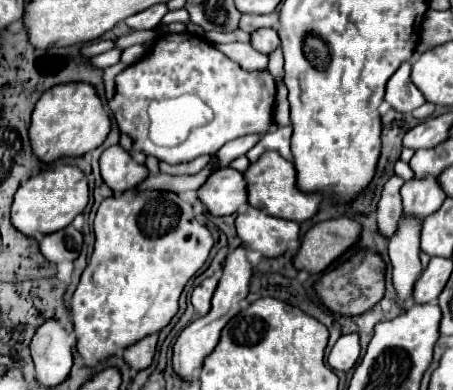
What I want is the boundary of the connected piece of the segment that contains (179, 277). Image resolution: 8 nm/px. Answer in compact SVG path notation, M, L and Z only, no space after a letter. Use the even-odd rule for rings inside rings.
M127 190L121 196L107 198L95 214L93 230L95 248L71 298L71 320L77 338L77 352L89 368L99 366L145 336L161 332L179 310L179 294L183 286L205 264L213 248L211 232L195 220L193 208L173 192Z

